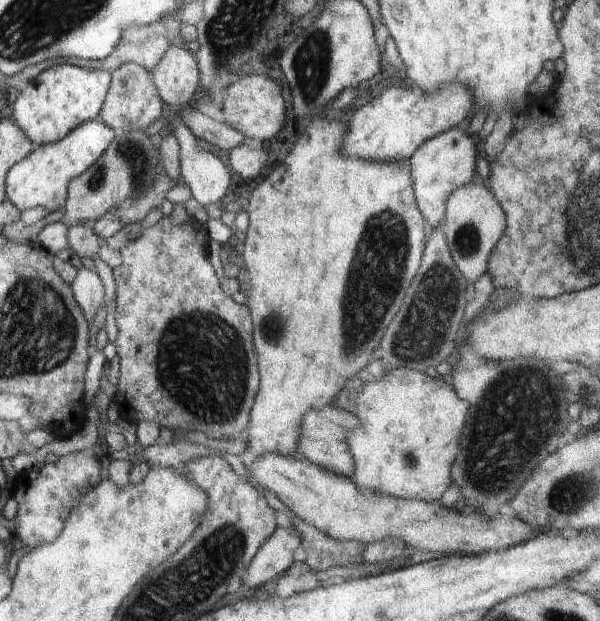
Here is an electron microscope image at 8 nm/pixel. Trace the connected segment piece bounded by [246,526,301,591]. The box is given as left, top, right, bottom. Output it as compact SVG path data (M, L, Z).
M293 527L276 528L251 560L246 576L246 586L259 591L268 580L273 581L286 573L291 573L294 551L301 545L298 531Z

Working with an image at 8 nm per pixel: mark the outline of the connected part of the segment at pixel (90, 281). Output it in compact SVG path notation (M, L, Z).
M85 266L76 268L76 278L70 286L86 320L92 322L96 312L104 307L105 289L97 272Z

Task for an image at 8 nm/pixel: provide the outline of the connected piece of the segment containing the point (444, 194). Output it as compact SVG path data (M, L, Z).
M454 127L432 137L409 158L414 198L423 218L426 238L434 229L444 224L448 197L457 188L472 182L474 171L477 170L476 156L476 148L470 136Z

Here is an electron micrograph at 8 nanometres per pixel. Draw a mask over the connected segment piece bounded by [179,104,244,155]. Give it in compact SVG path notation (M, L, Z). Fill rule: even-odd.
M190 104L179 109L182 122L190 128L196 138L210 142L213 150L225 155L232 148L243 145L244 134L231 128L224 122L218 122L210 116L205 116L195 105Z

